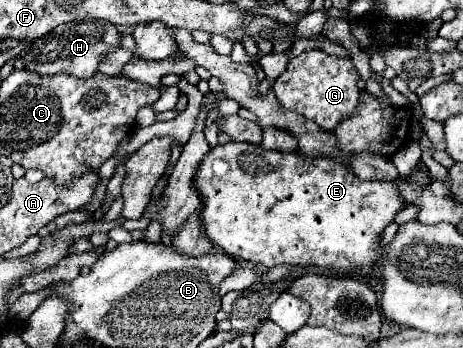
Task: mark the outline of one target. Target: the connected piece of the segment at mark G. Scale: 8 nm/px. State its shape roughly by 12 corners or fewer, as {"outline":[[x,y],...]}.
{"outline":[[311,49],[273,81],[285,109],[335,131],[363,93],[353,61]]}

